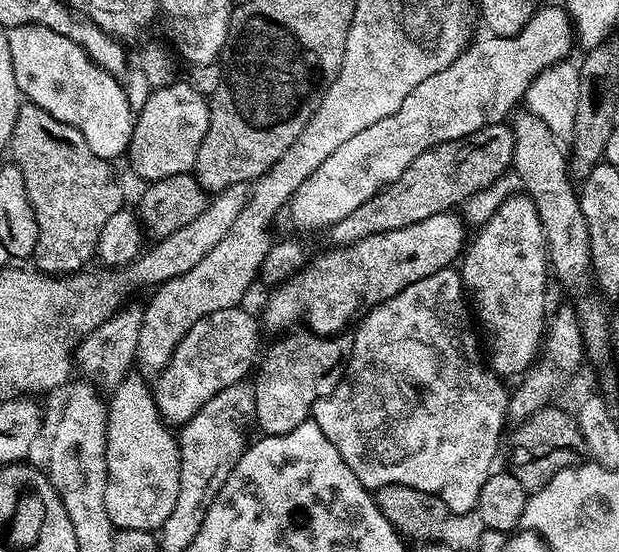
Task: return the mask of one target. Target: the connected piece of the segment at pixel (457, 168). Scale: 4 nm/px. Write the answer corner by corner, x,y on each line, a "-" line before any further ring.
506,123
489,125
480,131
472,131
467,137
440,143
416,155
400,179
372,195
368,203
360,203
352,215
344,215
344,219
329,226
329,244
334,247
354,245
360,239
368,239
368,235
400,231
400,227
412,227
412,223
420,223
420,219
451,212
470,196
497,182
503,176
501,173
511,168
513,159
514,130

